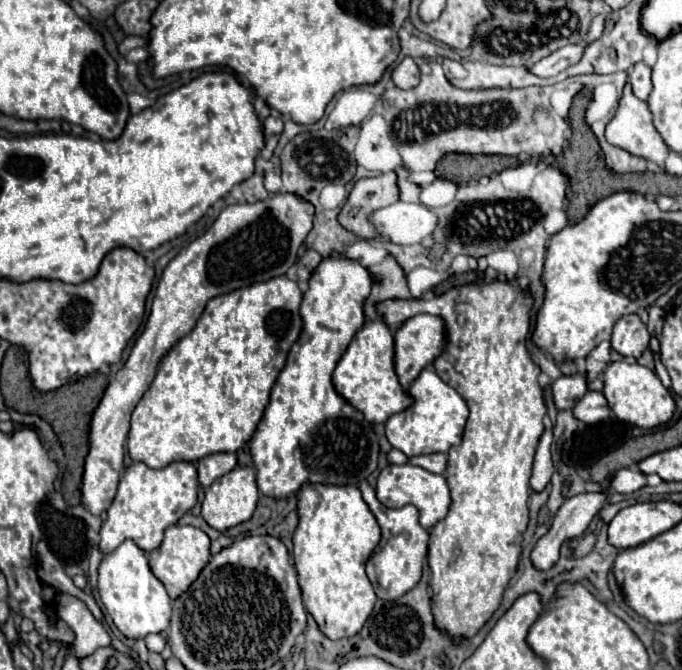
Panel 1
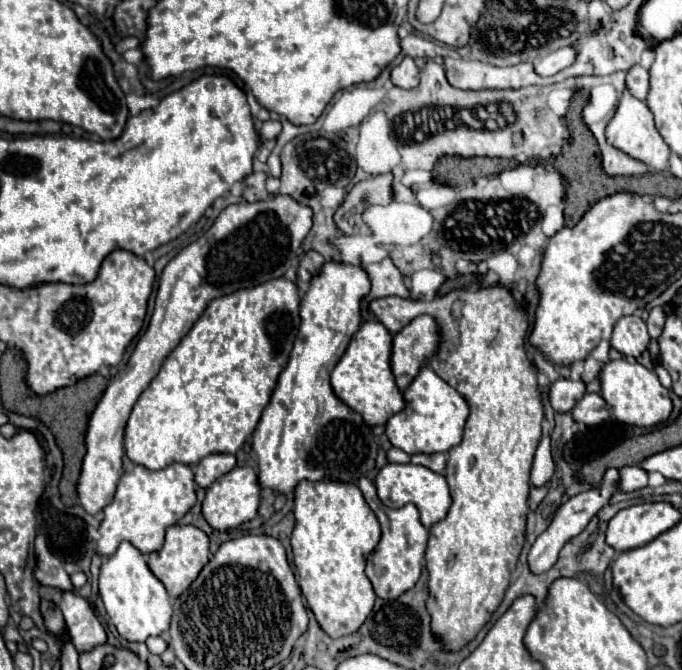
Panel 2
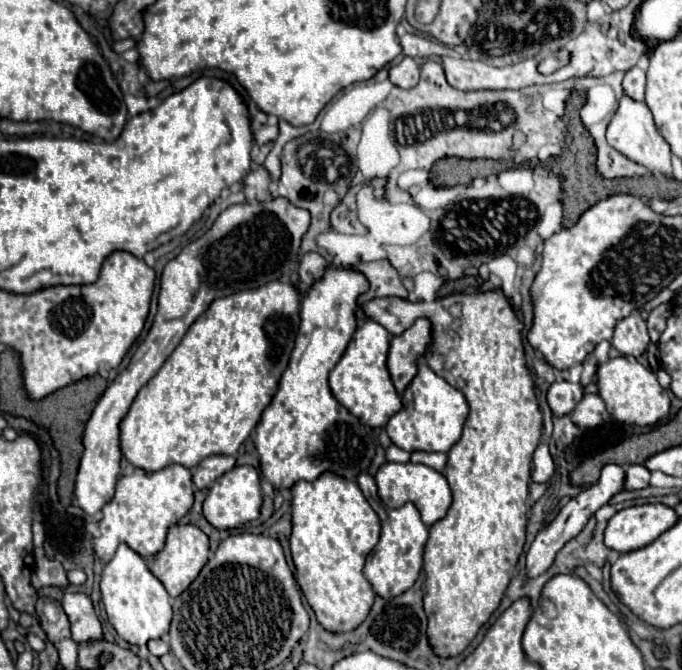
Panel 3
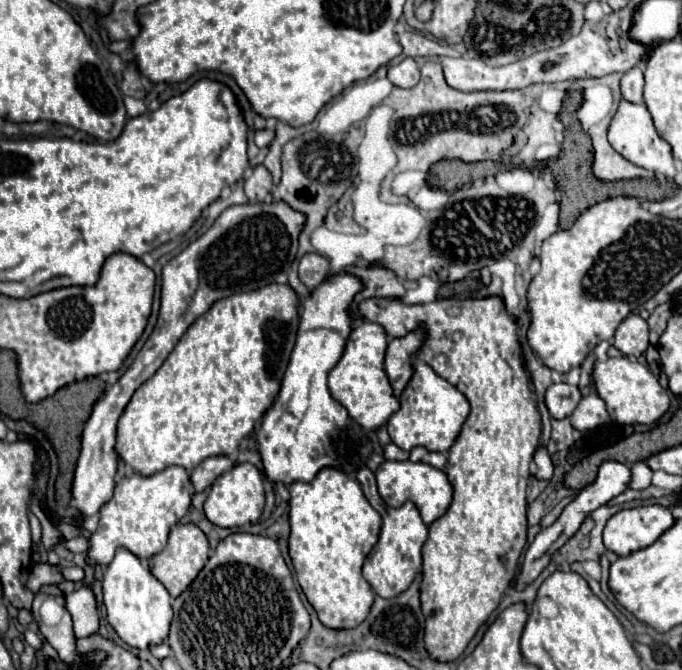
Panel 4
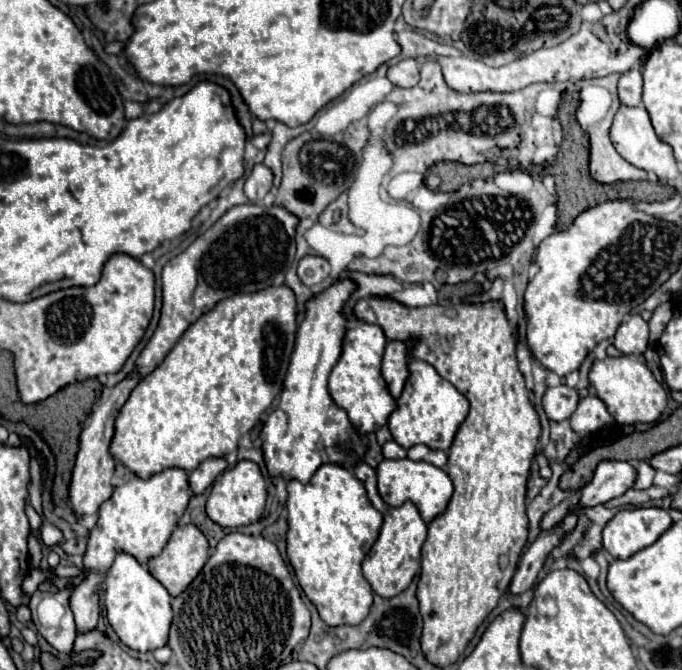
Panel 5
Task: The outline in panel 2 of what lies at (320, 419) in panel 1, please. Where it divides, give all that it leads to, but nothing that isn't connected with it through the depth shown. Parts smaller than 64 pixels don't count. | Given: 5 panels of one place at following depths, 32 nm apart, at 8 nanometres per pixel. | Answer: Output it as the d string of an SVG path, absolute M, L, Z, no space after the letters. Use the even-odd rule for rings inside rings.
M324 262L300 304L302 326L290 360L282 370L270 404L252 434L262 490L294 492L302 480L334 480L358 484L376 466L378 442L364 418L332 390L330 372L362 324L360 302L370 292L368 274L348 262Z

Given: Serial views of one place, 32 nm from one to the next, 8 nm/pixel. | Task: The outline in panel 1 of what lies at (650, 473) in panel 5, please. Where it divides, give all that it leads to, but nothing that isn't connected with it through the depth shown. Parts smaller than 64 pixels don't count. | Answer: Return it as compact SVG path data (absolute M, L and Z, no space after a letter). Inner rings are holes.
M622 468L618 470L610 482L606 484L606 490L610 492L620 492L620 494L630 494L640 490L646 484L646 476L640 470L630 470L630 468Z

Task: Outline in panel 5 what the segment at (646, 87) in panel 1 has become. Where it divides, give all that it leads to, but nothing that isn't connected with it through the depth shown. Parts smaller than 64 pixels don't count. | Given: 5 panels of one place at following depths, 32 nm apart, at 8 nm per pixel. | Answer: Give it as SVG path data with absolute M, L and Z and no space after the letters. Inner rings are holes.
M634 68L632 72L626 72L618 84L620 102L628 104L628 106L640 106L642 104L642 84L644 84L644 80L642 80L642 72L638 68Z

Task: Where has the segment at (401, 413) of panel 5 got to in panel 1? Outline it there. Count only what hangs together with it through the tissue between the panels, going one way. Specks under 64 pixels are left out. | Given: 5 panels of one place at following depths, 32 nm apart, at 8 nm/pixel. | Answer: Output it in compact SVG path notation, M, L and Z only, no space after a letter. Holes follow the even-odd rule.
M424 370L414 384L408 388L414 402L404 412L398 412L386 422L386 438L396 448L402 450L408 458L420 454L436 454L448 452L452 446L460 442L468 420L468 406L464 398L448 384L440 380L440 376L432 370Z

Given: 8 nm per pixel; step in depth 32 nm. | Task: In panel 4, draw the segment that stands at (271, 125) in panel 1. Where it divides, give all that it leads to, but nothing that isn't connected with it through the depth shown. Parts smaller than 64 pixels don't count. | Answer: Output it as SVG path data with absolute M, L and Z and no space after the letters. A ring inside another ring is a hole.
M262 128L262 130L254 132L254 142L256 142L258 148L268 146L274 138L276 138L276 130L272 130L272 128Z

